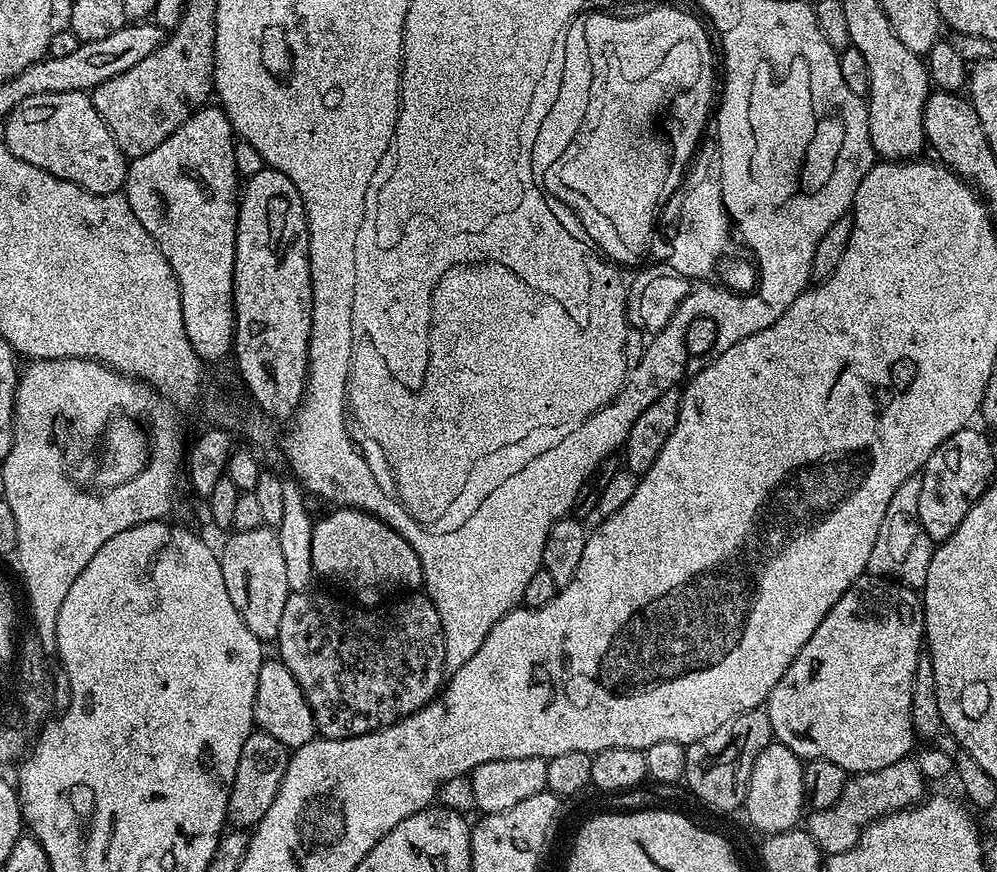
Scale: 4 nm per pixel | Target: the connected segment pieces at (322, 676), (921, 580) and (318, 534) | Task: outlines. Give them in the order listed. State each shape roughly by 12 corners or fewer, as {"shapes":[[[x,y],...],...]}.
{"shapes":[[[289,591],[274,644],[323,739],[397,724],[446,672],[427,595]],[[919,475],[894,490],[871,575],[923,589],[934,547]],[[357,508],[313,523],[311,571],[359,603],[424,583],[414,546]]]}

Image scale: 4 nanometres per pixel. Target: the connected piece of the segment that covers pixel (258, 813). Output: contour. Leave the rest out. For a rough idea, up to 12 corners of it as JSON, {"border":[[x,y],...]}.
{"border":[[254,730],[228,799],[233,829],[266,818],[289,748]]}

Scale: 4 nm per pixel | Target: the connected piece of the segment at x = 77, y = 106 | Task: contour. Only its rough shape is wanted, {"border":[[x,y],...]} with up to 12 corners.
{"border":[[88,92],[34,94],[2,143],[95,196],[129,157]]}

